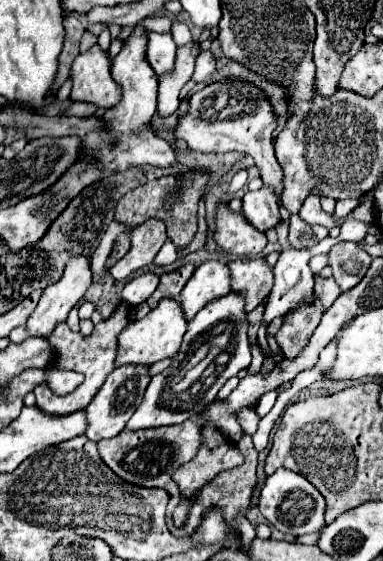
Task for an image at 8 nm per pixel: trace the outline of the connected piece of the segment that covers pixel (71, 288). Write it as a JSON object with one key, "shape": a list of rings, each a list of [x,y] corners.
{"shape":[[[76,255],[66,263],[64,275],[54,285],[46,287],[38,307],[26,321],[32,337],[46,337],[56,323],[64,321],[70,309],[84,297],[92,285],[90,261],[86,255]]]}

